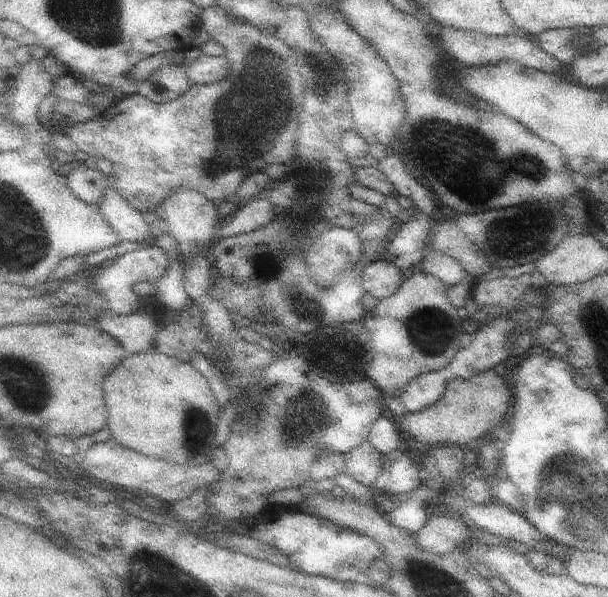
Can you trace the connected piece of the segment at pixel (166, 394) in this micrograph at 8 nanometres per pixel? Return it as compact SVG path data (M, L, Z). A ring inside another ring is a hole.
M155 349L131 355L105 379L105 399L109 407L107 427L121 445L151 459L165 459L182 465L203 465L213 459L215 429L222 415L221 407L207 379L191 363L168 357Z

